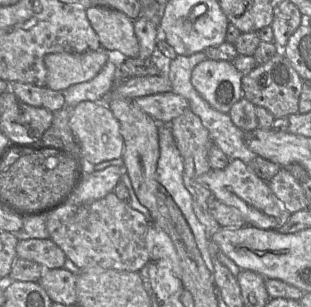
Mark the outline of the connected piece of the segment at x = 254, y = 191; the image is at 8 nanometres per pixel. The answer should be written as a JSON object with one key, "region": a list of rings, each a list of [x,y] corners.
{"region":[[[231,160],[224,169],[211,169],[200,176],[197,181],[209,189],[215,199],[236,208],[246,221],[247,225],[245,226],[274,230],[284,225],[291,216],[291,213],[274,195],[268,182],[255,175],[249,166],[241,160]]]}

